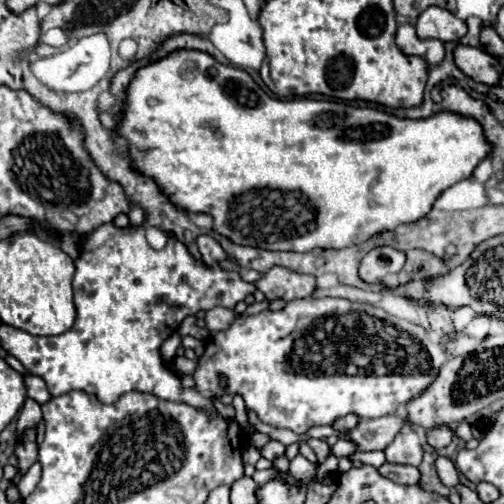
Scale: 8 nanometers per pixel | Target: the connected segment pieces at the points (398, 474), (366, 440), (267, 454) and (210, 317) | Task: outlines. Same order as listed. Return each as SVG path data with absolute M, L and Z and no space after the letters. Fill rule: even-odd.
M384 463L380 467L380 473L384 473L386 477L392 477L392 481L396 481L396 483L404 483L404 485L418 485L420 483L420 471L418 471L418 467Z
M384 415L378 419L362 419L352 433L340 433L340 437L354 439L358 443L358 451L384 451L406 425L408 419L402 415Z
M268 441L264 447L260 447L260 455L264 457L264 459L270 459L270 461L274 461L276 457L280 457L280 455L284 455L284 445L282 443L278 443L278 441Z
M224 307L210 309L210 311L206 313L206 327L208 327L212 333L222 331L222 329L226 329L226 327L234 321L236 315L238 315L238 313L236 313L234 309L224 309Z

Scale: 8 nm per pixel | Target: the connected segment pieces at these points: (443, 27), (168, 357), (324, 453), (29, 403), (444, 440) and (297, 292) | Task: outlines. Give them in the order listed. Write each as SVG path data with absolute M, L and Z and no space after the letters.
M428 7L416 23L416 33L420 39L438 39L438 41L460 41L466 35L468 27L454 13L442 7Z
M173 333L169 336L162 344L160 349L160 354L162 359L166 361L171 361L176 356L176 351L181 344L181 336L179 333Z
M306 439L306 443L308 443L308 445L312 447L312 451L316 453L318 463L324 463L324 461L326 461L326 457L328 457L328 453L330 453L328 443L326 443L324 439Z
M26 399L20 417L18 417L18 437L24 435L28 429L36 429L38 423L42 421L42 409L34 399Z
M440 425L440 427L434 427L434 429L426 431L426 443L434 449L446 447L452 441L452 437L454 437L454 431L448 425Z
M272 267L256 283L256 287L266 295L268 301L274 301L274 299L284 299L284 301L308 299L314 293L316 277L292 273L290 269L284 269L284 267Z

